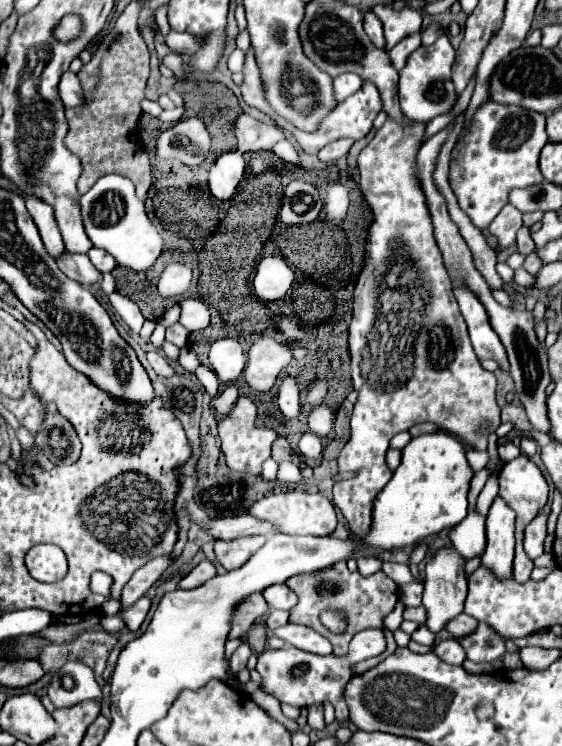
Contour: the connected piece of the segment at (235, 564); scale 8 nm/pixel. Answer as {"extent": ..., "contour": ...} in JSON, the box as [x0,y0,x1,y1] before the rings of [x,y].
{"extent":[214,536,266,570],"contour":[[[242,536],[234,540],[216,540],[214,552],[226,570],[236,570],[266,542],[264,536]]]}

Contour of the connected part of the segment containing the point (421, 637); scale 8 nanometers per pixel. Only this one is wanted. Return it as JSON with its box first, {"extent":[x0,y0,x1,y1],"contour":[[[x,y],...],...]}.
{"extent":[412,626,436,646],"contour":[[[420,626],[420,628],[412,634],[412,640],[416,640],[418,644],[424,644],[424,646],[434,646],[436,636],[434,636],[426,626]]]}

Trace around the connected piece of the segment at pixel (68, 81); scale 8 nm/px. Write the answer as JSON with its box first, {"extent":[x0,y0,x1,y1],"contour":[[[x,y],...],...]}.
{"extent":[58,72,84,108],"contour":[[[64,72],[62,78],[60,78],[60,84],[58,84],[58,92],[60,92],[60,98],[64,102],[66,108],[70,106],[76,106],[76,104],[82,104],[84,102],[84,96],[82,96],[82,88],[80,88],[80,82],[76,78],[74,72]]]}

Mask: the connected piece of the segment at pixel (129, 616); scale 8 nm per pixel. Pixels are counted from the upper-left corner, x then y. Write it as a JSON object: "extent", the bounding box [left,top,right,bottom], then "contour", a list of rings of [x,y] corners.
{"extent":[124,596,150,632],"contour":[[[148,596],[140,598],[134,606],[126,608],[126,610],[124,610],[126,628],[128,628],[128,630],[132,630],[132,632],[136,632],[136,630],[142,626],[142,622],[144,622],[144,618],[146,618],[148,610],[150,610],[150,598],[148,598]]]}

